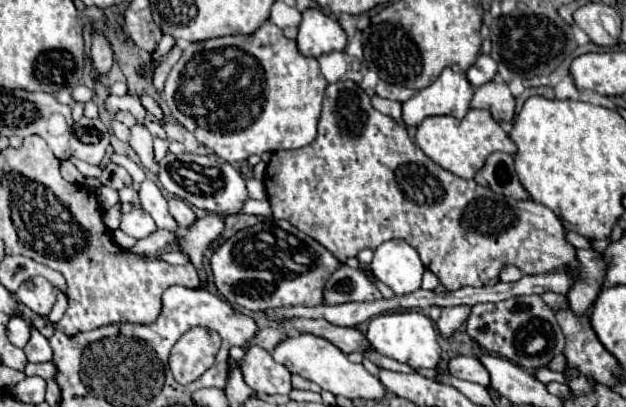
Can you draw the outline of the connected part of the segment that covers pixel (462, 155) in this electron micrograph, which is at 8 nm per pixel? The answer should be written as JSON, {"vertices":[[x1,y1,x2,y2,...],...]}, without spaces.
{"vertices":[[471,109,463,119,455,117,423,119,423,123,417,127,415,143,431,161,463,179,473,179,475,173,483,167,489,153,493,151,515,153,515,143,509,139,509,135,499,127,499,123,491,117,491,113,479,109]]}

